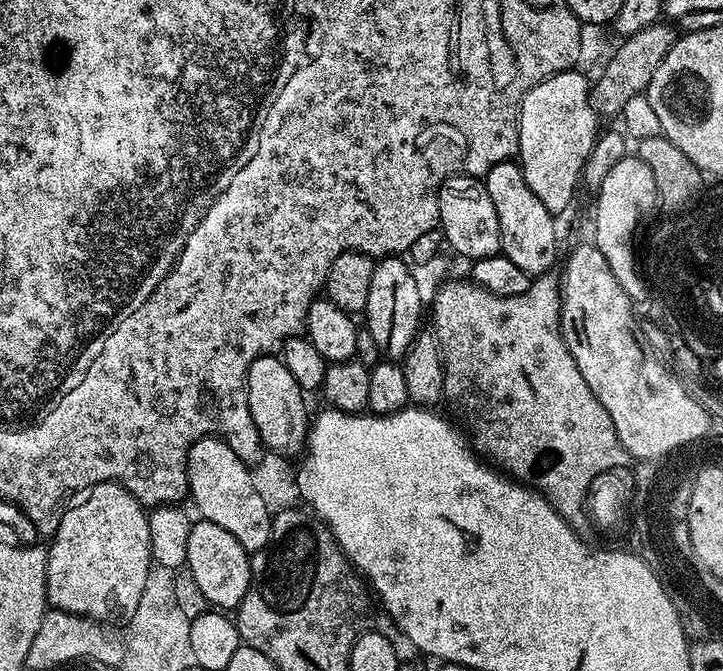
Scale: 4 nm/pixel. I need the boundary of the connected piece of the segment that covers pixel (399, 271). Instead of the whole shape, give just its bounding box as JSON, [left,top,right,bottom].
[363,258,421,362]

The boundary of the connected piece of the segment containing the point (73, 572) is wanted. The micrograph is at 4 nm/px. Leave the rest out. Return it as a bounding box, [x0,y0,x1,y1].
[46,482,153,608]

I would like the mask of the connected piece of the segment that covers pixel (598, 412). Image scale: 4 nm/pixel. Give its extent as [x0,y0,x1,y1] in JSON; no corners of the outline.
[430,274,625,523]

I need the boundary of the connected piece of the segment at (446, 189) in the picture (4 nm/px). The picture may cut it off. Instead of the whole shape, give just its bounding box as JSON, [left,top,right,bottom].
[438,176,500,261]

